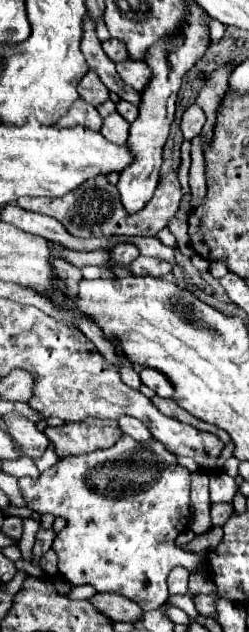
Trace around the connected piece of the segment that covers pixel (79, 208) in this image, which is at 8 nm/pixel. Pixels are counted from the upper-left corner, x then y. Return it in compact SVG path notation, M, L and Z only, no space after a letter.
M178 169L168 171L156 187L154 197L146 203L146 209L138 213L126 213L116 185L112 185L106 175L98 175L90 181L84 181L78 189L64 197L20 197L18 205L28 211L38 211L44 215L56 217L68 233L76 237L110 237L110 235L156 235L160 229L166 227L168 219L176 215L178 203L182 199L182 187L178 181Z

